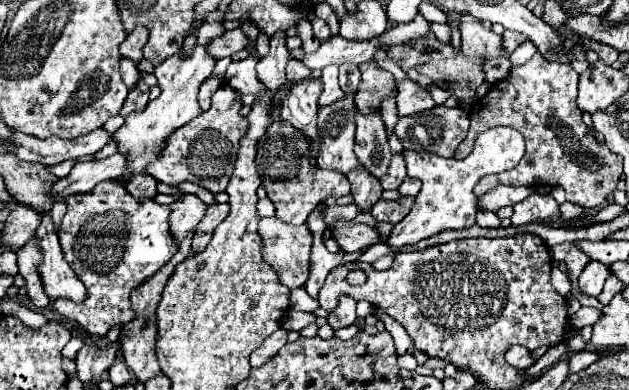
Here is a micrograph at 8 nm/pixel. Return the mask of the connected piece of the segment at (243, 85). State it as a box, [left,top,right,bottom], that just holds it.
[225,51,261,95]

